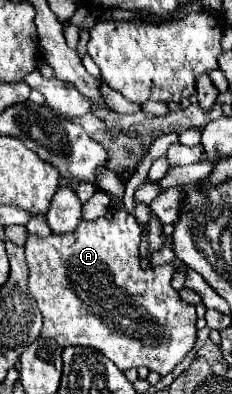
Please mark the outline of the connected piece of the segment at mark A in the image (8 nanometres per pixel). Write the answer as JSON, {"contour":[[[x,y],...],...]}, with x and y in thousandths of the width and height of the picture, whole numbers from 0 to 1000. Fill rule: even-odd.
{"contour":[[[470,528],[461,543],[418,558],[349,558],[332,584],[289,594],[211,594],[203,604],[125,594],[108,614],[108,655],[125,680],[116,731],[185,797],[185,832],[168,853],[194,863],[237,863],[263,883],[409,883],[530,944],[625,929],[694,954],[728,949],[841,873],[849,797],[841,777],[797,766],[737,726],[754,680],[737,670],[608,680],[599,624],[599,563],[565,543],[496,528]]]}

